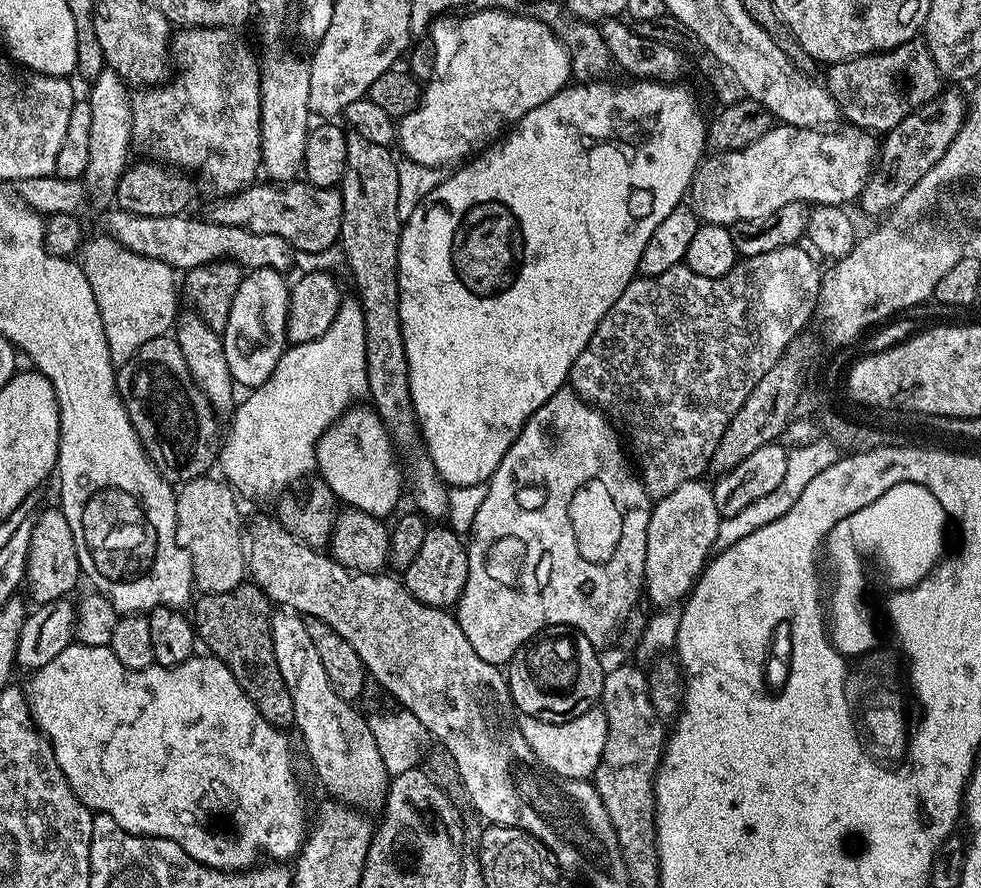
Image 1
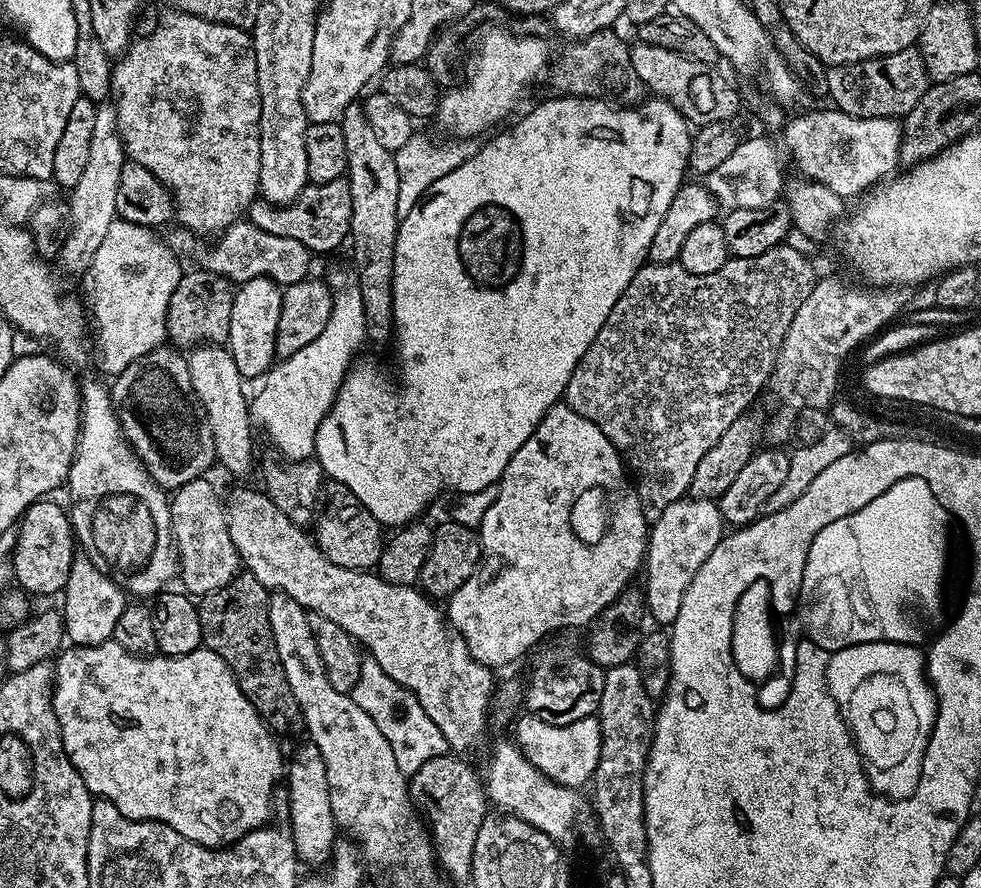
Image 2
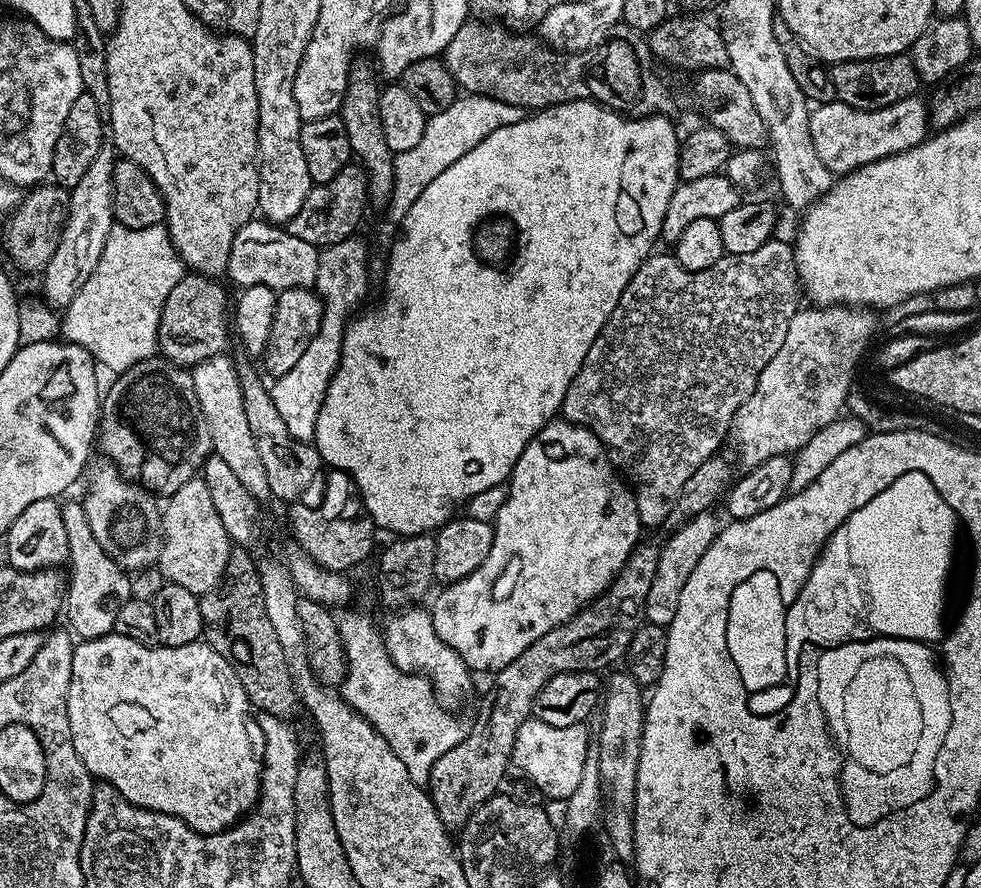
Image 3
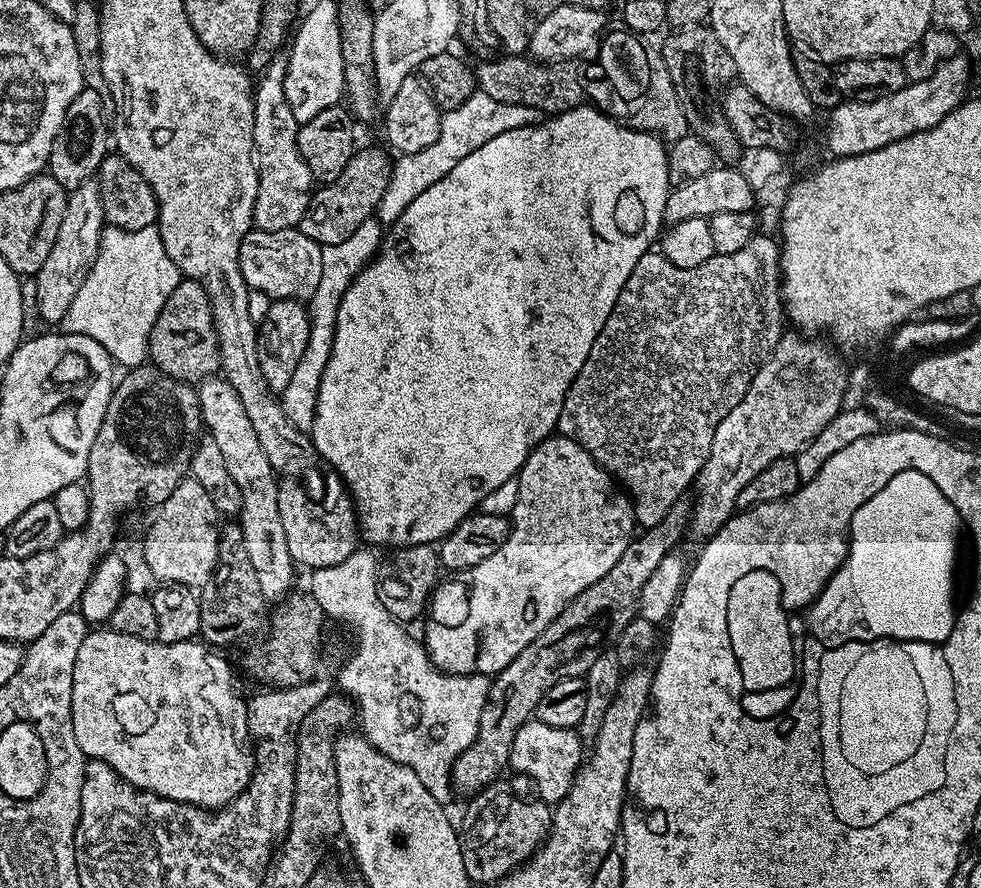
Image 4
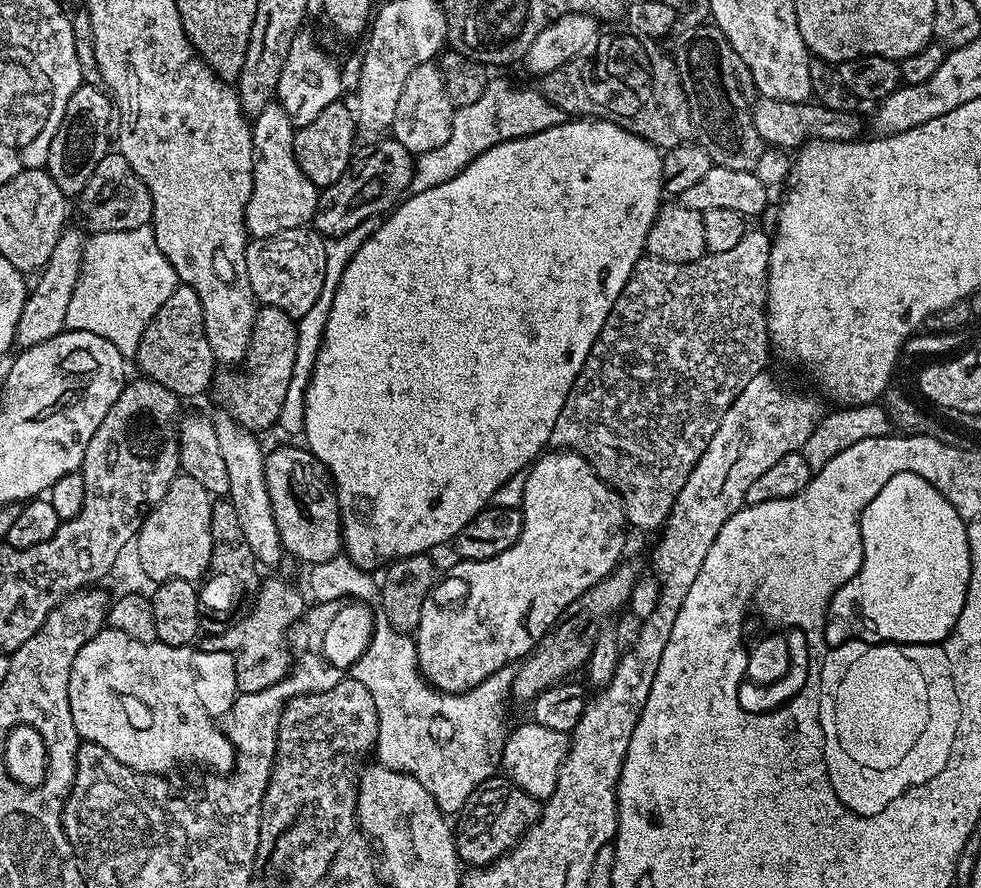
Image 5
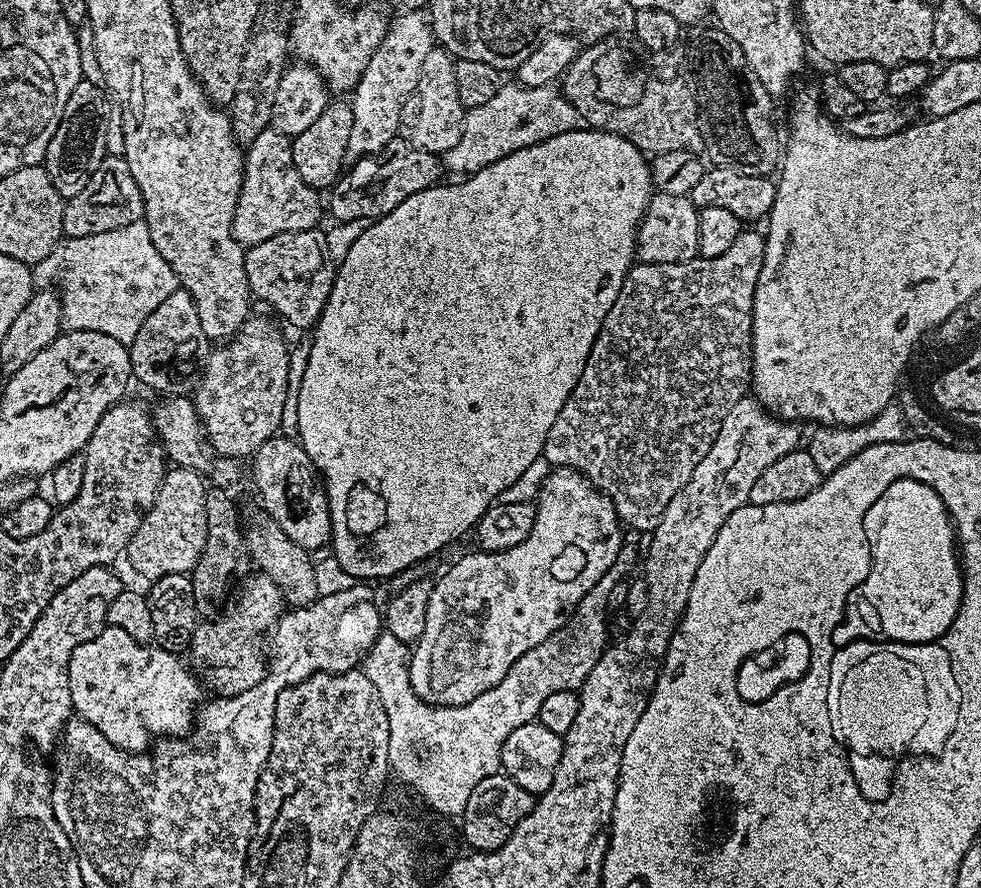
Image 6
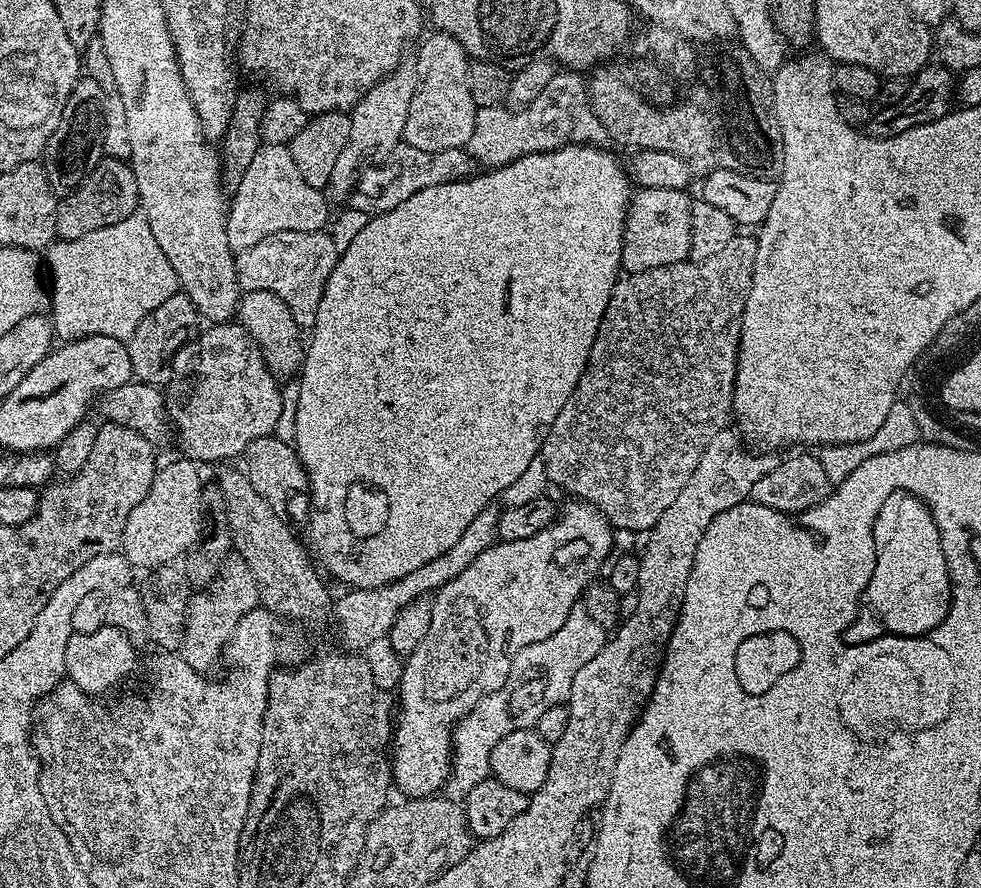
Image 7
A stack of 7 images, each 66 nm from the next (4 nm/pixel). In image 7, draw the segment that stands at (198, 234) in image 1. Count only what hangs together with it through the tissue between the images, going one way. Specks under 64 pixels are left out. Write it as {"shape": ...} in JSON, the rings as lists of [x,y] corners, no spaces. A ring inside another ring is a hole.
{"shape":[[[327,231],[283,232],[262,238],[258,246],[239,253],[236,258],[238,282],[244,292],[264,290],[276,294],[286,304],[301,330],[310,330],[318,318],[318,302],[336,265],[338,251]]]}

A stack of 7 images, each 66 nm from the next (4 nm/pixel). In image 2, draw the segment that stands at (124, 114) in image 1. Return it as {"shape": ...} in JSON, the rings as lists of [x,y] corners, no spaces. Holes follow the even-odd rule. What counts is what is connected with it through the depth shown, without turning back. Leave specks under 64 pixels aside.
{"shape":[[[112,102],[97,103],[94,131],[90,138],[90,159],[86,162],[78,186],[70,190],[72,225],[58,257],[58,264],[76,278],[83,277],[87,272],[98,245],[102,243],[102,238],[106,238],[106,230],[110,230],[110,222],[117,219],[118,178],[125,159],[124,143],[120,131],[116,129],[116,105]]]}

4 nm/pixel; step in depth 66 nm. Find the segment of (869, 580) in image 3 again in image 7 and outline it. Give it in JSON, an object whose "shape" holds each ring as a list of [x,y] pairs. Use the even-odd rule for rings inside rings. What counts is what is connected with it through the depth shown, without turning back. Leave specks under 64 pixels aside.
{"shape":[[[895,492],[882,502],[872,537],[876,553],[874,574],[864,591],[856,621],[843,634],[843,643],[869,644],[882,633],[927,637],[946,618],[954,583],[953,577],[948,577],[949,557],[942,546],[938,526],[926,518],[917,496]]]}

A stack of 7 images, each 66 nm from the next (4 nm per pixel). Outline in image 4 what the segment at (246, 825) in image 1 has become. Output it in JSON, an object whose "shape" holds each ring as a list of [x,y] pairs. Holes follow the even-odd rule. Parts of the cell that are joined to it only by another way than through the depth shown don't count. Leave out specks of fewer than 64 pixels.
{"shape":[[[89,631],[87,638],[78,646],[78,658],[74,658],[74,686],[72,687],[72,721],[74,722],[74,738],[78,738],[78,746],[85,757],[105,762],[118,772],[126,782],[145,792],[154,792],[167,800],[176,800],[180,804],[194,804],[197,808],[215,810],[238,798],[252,782],[254,771],[254,752],[248,749],[250,733],[246,719],[246,704],[236,693],[236,684],[232,681],[232,668],[223,660],[219,651],[205,646],[196,640],[174,642],[165,646],[156,640],[130,638],[130,634]]]}

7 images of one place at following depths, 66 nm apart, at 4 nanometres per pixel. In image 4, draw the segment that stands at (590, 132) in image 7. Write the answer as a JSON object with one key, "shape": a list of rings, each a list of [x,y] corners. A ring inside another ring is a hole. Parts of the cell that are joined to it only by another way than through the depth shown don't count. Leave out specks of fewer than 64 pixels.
{"shape":[[[475,91],[473,95],[458,106],[457,109],[444,112],[440,117],[440,129],[438,138],[426,146],[426,150],[418,150],[414,154],[400,154],[393,161],[391,177],[387,182],[386,193],[382,194],[382,200],[376,208],[375,215],[384,226],[391,226],[422,194],[422,190],[430,190],[438,178],[446,178],[466,154],[478,150],[478,146],[486,146],[490,138],[498,138],[498,134],[506,134],[515,128],[525,128],[537,123],[538,113],[535,108],[525,104],[503,104],[494,98],[490,98],[482,91]]]}

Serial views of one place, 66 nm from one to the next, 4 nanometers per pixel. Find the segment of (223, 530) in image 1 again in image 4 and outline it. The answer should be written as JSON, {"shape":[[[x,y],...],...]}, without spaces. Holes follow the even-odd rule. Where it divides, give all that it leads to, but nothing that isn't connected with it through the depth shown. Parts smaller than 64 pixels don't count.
{"shape":[[[185,478],[166,498],[166,502],[159,505],[156,517],[148,528],[148,537],[143,537],[145,560],[150,570],[157,576],[160,582],[166,584],[184,584],[187,588],[200,590],[211,581],[212,573],[216,571],[218,562],[218,542],[220,541],[221,525],[216,524],[218,513],[214,502],[210,502],[210,494],[198,486],[194,478]]]}

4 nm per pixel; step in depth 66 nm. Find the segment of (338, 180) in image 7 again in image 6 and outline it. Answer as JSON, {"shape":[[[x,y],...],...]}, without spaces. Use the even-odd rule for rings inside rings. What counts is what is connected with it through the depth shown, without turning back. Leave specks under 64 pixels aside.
{"shape":[[[404,10],[397,20],[391,21],[383,42],[374,50],[362,78],[350,93],[354,126],[350,129],[350,146],[346,146],[346,161],[355,162],[363,156],[375,156],[386,145],[397,139],[400,115],[414,86],[422,74],[422,62],[434,47],[432,25],[420,10]]]}

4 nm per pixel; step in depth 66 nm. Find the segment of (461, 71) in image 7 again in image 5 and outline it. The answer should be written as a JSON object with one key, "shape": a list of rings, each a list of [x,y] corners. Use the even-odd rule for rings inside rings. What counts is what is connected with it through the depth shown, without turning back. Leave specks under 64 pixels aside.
{"shape":[[[429,62],[414,66],[414,70],[410,70],[410,78],[406,78],[406,86],[402,86],[390,134],[410,153],[429,152],[442,146],[442,142],[450,138],[453,115],[454,107],[447,96],[439,63]]]}

